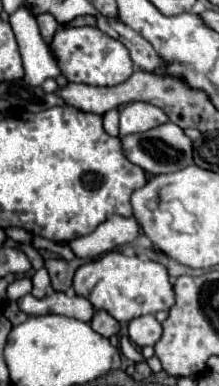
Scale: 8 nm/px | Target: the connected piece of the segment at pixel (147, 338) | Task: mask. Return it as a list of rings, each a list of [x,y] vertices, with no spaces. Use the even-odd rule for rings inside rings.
[[[143,315],[129,323],[129,337],[139,347],[155,345],[161,339],[161,333],[163,333],[163,327],[153,315]]]

